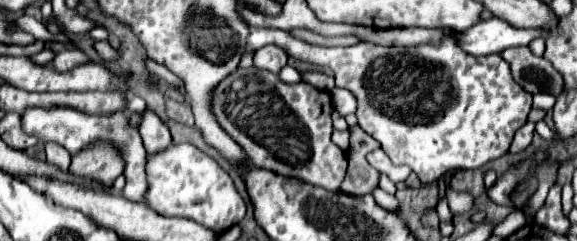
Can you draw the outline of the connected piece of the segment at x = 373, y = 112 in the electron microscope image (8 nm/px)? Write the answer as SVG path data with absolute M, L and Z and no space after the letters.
M248 26L248 36L246 36L246 50L244 54L248 52L256 52L258 48L262 46L268 46L268 44L274 44L282 50L286 50L286 54L290 58L296 58L296 60L302 60L302 62L308 62L308 64L316 64L316 66L324 66L324 68L330 68L334 72L334 78L336 78L336 86L340 88L346 88L350 90L356 100L358 100L358 110L356 110L356 116L358 116L358 124L364 132L368 132L372 138L376 138L380 144L382 144L382 150L390 156L390 160L396 164L396 166L410 166L418 178L422 182L436 182L438 176L442 176L444 172L452 170L452 168L460 168L460 170L470 170L470 168L480 168L484 166L488 160L494 160L494 158L500 158L508 152L510 148L510 142L516 134L516 130L520 130L520 126L526 124L526 118L528 118L528 112L532 108L532 94L526 92L520 84L516 84L512 80L512 74L510 74L510 66L508 62L500 56L500 54L492 54L492 56L470 56L470 54L464 54L454 42L450 40L444 40L440 46L420 46L420 48L404 48L404 46L378 46L378 44L372 44L372 42L360 42L356 46L316 46L316 44L308 44L296 36L292 36L288 30L280 30L280 28L256 28L256 26Z

